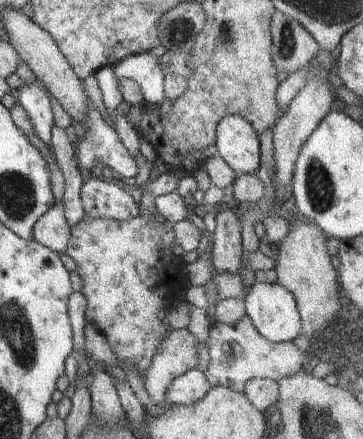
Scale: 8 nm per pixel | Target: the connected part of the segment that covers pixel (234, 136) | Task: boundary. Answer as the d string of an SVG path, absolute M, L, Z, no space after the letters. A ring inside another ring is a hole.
M225 114L216 129L217 154L236 174L253 175L261 165L258 136L241 116Z

